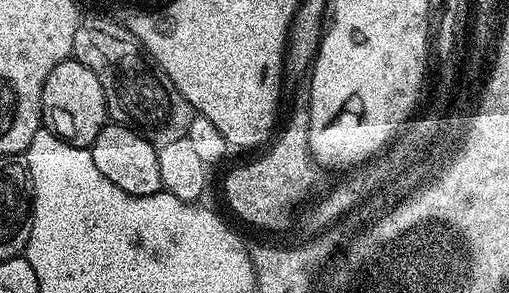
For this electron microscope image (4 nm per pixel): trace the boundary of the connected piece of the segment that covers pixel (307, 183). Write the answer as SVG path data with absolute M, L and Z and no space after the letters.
M296 80L290 94L292 108L285 130L277 133L270 150L260 158L232 169L224 180L224 196L231 210L258 228L282 230L288 227L292 212L312 190L316 176L309 150L308 100L311 92L309 83Z

